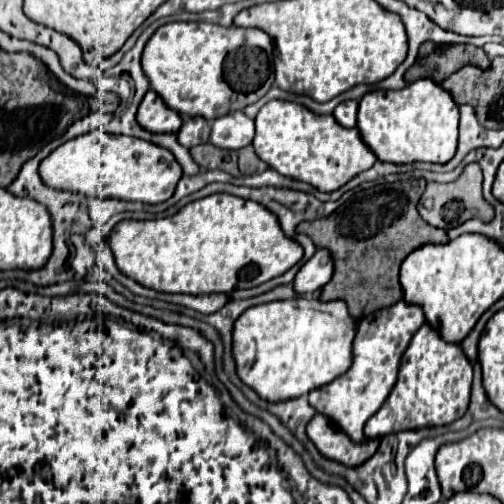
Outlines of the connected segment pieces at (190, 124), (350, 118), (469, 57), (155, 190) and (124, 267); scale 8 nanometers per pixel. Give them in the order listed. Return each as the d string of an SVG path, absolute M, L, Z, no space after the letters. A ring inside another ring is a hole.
M202 116L184 118L184 124L176 136L178 136L178 142L186 148L206 144L210 138L210 122L206 122L206 118L202 118Z
M346 100L346 102L338 104L336 110L334 110L334 118L344 128L354 128L356 126L356 114L358 114L358 102L356 100Z
M426 42L420 48L418 60L406 72L406 82L414 82L418 78L434 78L434 82L442 82L454 74L454 70L460 70L466 64L488 68L490 58L482 48L476 48L472 44Z
M92 130L64 142L46 160L42 160L38 172L50 188L80 192L90 198L120 198L146 204L168 200L182 178L182 168L170 150L148 140L124 134L106 134L104 130Z
M224 192L194 200L170 218L122 220L114 226L108 238L108 246L112 248L122 274L146 288L180 294L230 294L236 288L254 288L276 276L282 276L304 256L302 246L282 232L278 218L270 210L262 208L262 204L254 204Z

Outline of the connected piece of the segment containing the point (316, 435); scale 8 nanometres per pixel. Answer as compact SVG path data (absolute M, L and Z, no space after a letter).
M322 414L310 420L310 428L306 428L306 432L324 456L342 464L362 464L362 460L366 460L366 456L372 456L380 444L380 438L366 438L360 444L352 442L346 432L338 432L332 420Z

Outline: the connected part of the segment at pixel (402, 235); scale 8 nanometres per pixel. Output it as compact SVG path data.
M424 178L378 184L356 192L330 216L302 222L298 226L298 232L308 234L318 248L328 248L334 258L334 276L322 288L322 300L344 300L350 314L360 320L376 312L376 308L390 306L404 298L404 290L398 280L402 260L424 244L448 242L446 230L430 226L418 214L418 202L424 188Z

